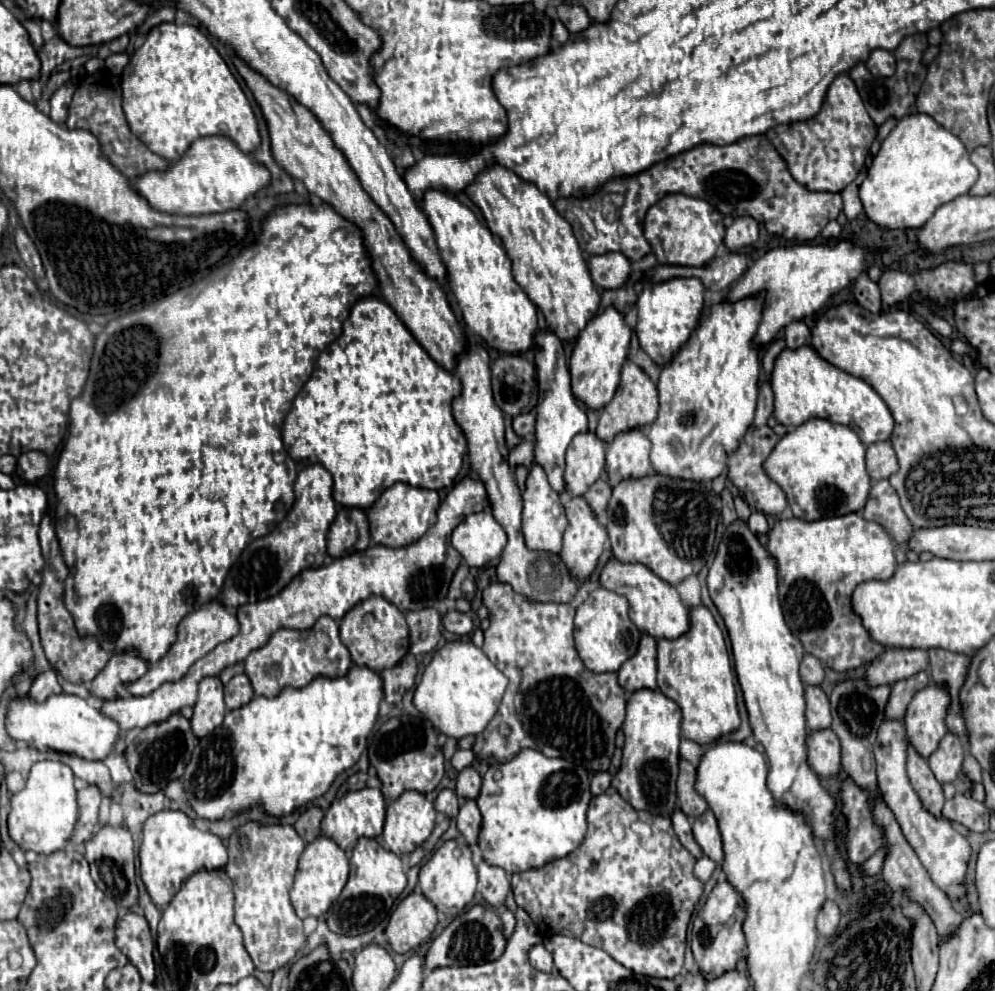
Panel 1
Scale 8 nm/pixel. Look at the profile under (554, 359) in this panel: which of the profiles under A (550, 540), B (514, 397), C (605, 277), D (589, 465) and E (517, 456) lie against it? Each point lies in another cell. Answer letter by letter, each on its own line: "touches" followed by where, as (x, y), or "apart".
A: touches (547, 478)
B: touches (537, 380)
C: apart
D: touches (565, 459)
E: touches (534, 449)

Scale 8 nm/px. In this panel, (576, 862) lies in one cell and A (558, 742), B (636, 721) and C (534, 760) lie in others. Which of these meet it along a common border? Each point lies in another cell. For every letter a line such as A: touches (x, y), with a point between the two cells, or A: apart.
A: apart
B: touches (634, 807)
C: touches (569, 852)

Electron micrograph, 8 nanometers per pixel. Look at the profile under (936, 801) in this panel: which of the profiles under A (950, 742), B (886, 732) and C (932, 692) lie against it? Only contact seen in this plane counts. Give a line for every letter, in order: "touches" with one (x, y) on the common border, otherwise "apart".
A: touches (932, 772)
B: touches (914, 788)
C: touches (916, 751)

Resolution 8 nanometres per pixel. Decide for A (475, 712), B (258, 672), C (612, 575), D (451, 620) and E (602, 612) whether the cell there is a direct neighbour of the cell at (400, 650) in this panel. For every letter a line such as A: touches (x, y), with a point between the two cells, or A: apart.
A: apart
B: touches (344, 644)
C: apart
D: apart
E: apart

